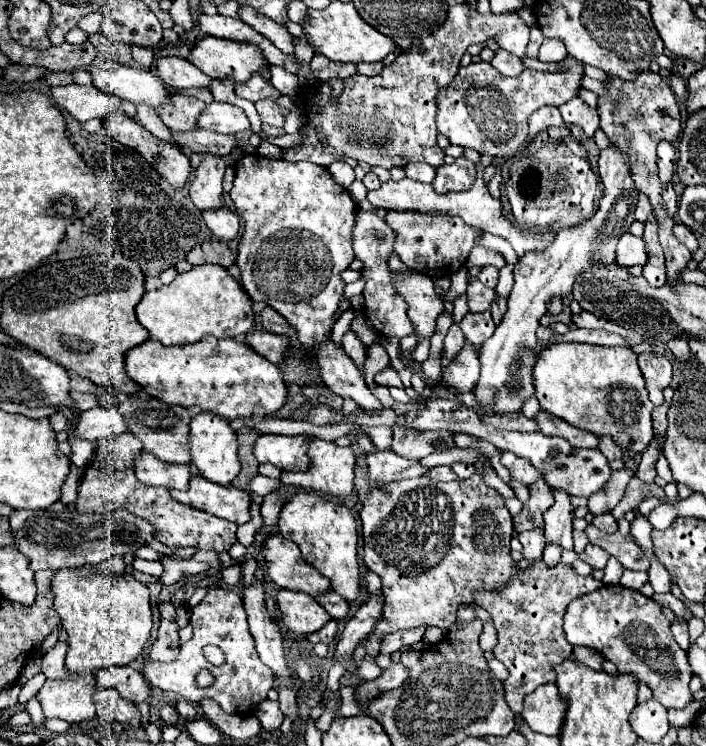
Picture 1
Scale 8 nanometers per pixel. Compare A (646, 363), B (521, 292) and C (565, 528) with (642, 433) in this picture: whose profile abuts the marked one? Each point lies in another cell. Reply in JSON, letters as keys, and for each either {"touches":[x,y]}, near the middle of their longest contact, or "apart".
{"A":{"touches":[645,382]},"B":{"touches":[532,376]},"C":"apart"}

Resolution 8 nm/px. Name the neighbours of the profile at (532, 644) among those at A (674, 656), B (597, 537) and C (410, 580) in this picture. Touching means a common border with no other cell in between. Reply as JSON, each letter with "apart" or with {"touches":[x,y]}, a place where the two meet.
{"A":{"touches":[564,630]},"B":"apart","C":{"touches":[494,588]}}

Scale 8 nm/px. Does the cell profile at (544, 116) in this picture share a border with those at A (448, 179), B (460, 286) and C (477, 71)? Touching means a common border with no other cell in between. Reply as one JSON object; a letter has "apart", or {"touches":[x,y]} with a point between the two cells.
{"A":"apart","B":"apart","C":{"touches":[532,113]}}

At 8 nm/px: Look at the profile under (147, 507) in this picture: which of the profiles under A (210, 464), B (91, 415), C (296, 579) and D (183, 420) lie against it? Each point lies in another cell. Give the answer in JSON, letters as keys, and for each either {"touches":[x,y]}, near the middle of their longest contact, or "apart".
{"A":"apart","B":{"touches":[112,435]},"C":"apart","D":{"touches":[137,438]}}

